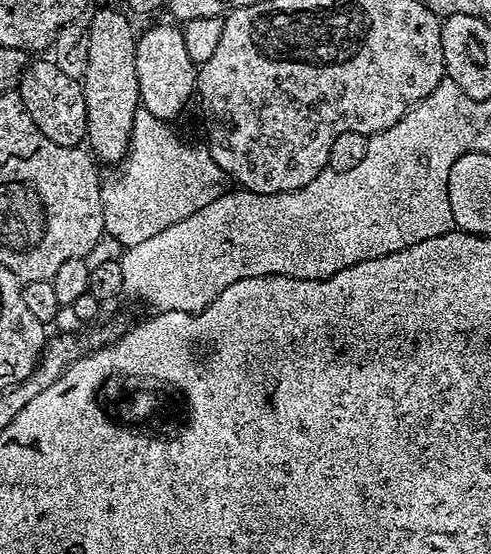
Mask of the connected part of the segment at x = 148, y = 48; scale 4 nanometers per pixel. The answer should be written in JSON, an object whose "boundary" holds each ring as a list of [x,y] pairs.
{"boundary":[[[154,24],[146,33],[137,37],[134,45],[134,57],[136,58],[136,82],[138,83],[138,99],[141,107],[154,114],[156,118],[172,122],[186,108],[186,103],[191,103],[196,92],[196,66],[192,58],[188,58],[187,47],[184,46],[181,27],[170,24]]]}

